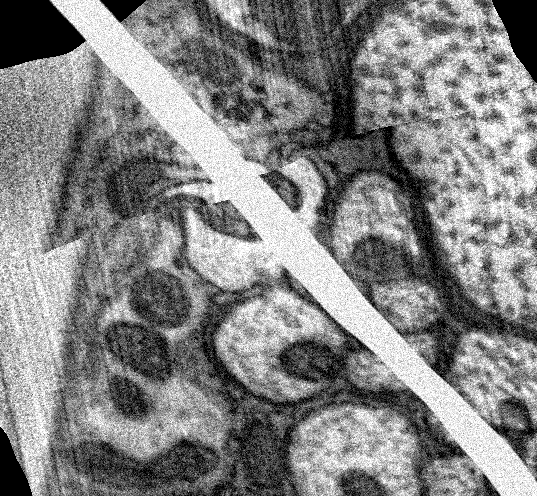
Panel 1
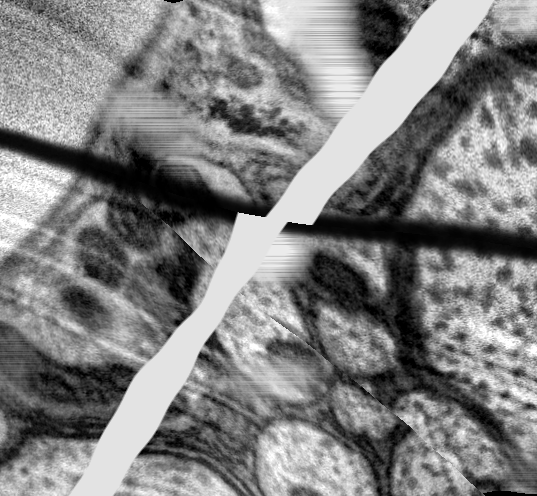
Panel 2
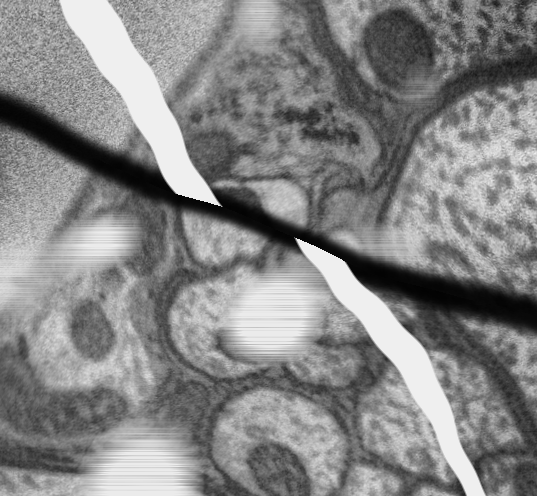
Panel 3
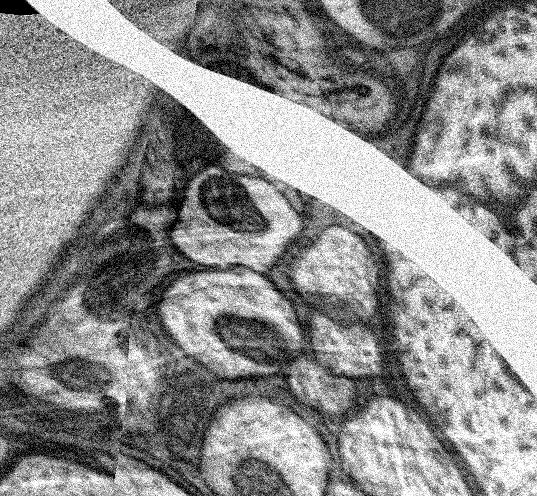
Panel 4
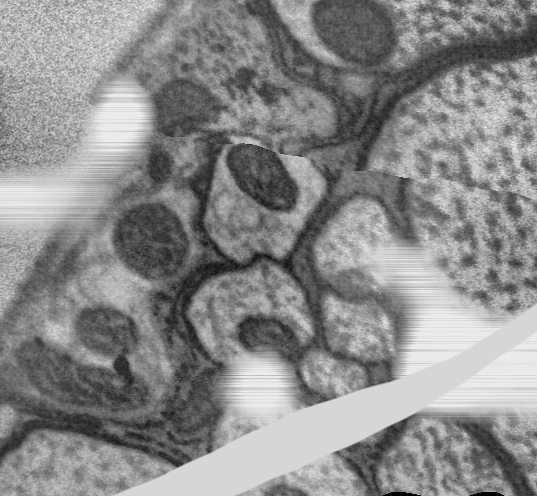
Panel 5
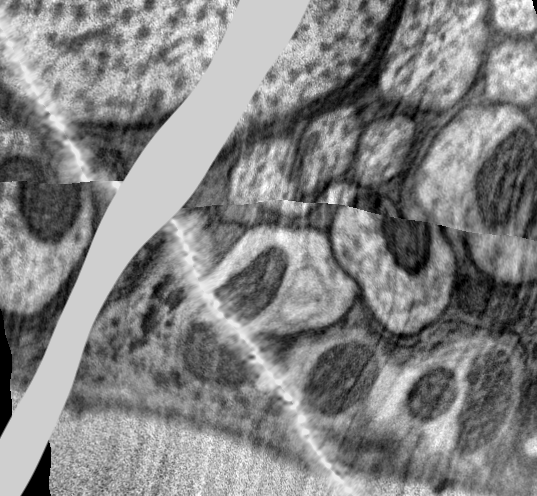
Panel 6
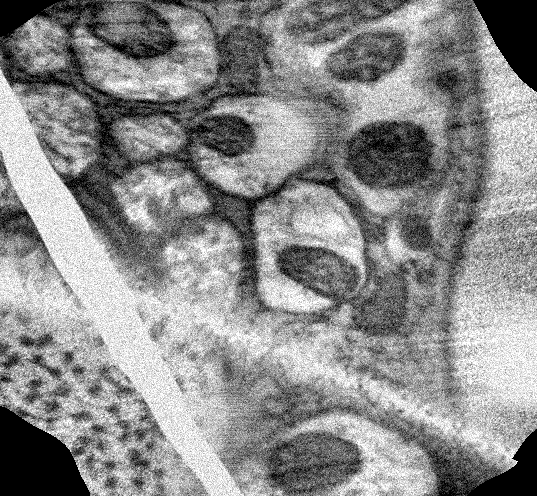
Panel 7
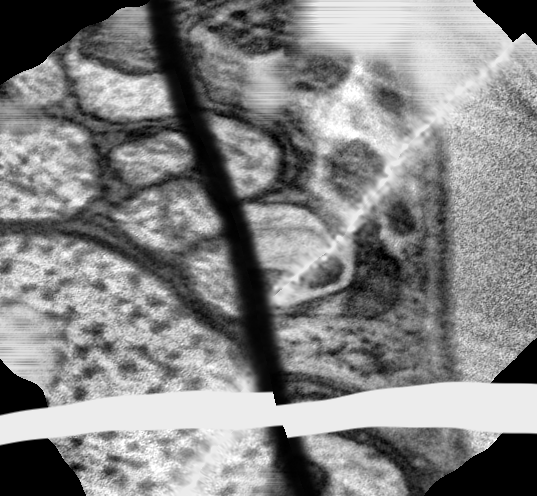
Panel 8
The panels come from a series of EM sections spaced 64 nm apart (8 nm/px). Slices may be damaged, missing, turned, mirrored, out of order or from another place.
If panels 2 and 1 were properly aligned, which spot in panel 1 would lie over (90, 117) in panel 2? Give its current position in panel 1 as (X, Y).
(51, 191)

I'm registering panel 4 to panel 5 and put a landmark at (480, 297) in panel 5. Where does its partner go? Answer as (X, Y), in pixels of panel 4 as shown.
(448, 308)

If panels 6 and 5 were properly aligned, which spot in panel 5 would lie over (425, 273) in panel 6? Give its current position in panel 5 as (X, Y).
(239, 343)

